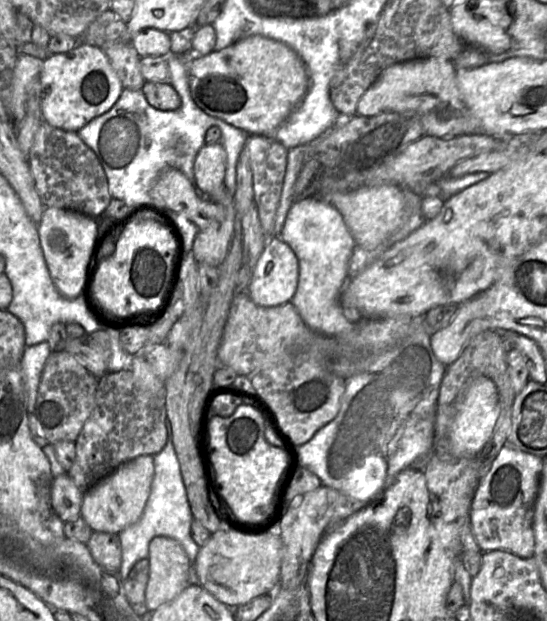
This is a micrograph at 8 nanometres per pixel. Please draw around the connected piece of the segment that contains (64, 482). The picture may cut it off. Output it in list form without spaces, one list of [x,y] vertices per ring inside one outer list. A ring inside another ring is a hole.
[[[66,472],[60,474],[53,480],[51,488],[53,511],[63,522],[76,520],[80,517],[84,493]]]

